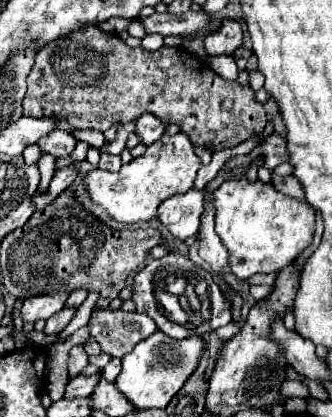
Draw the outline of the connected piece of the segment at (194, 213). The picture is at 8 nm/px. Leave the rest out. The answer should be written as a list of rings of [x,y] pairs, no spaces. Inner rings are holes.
[[[189,190],[175,198],[165,200],[157,208],[157,220],[179,240],[187,240],[197,234],[203,214],[203,192]]]

